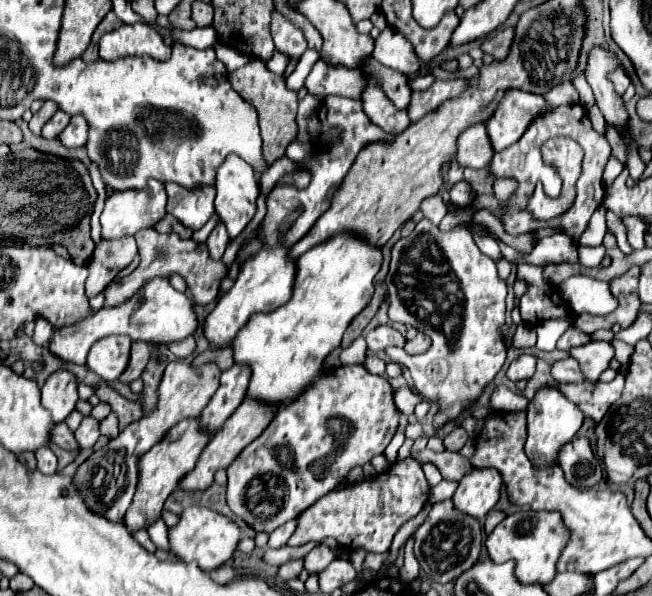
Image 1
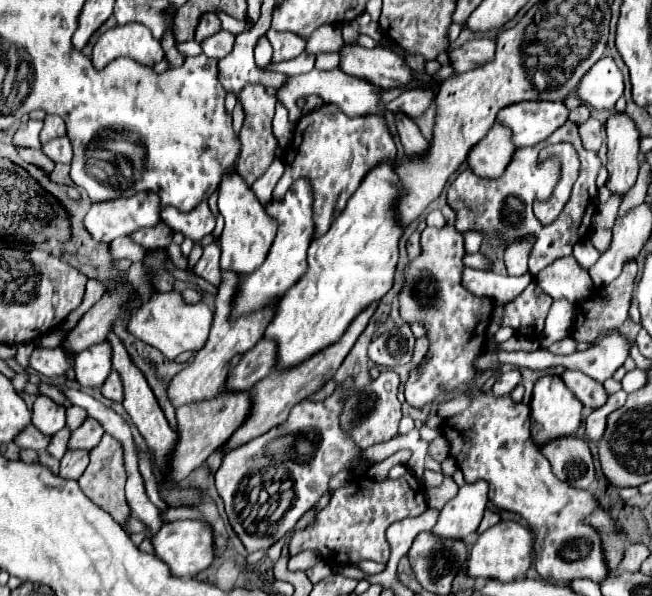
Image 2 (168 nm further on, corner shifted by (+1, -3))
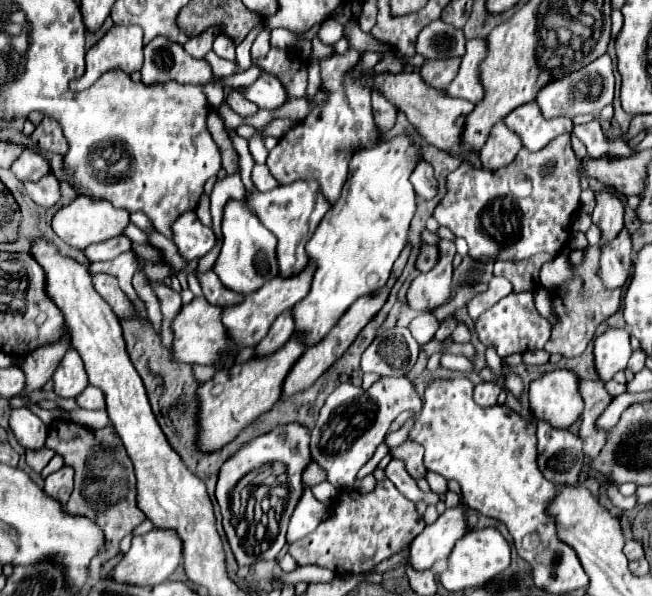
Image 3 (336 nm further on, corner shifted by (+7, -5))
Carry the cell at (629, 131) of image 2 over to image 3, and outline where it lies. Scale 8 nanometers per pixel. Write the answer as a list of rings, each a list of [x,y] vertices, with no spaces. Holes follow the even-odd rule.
[[[605,189],[597,193],[597,207],[591,217],[593,223],[599,225],[603,231],[601,245],[615,239],[617,233],[623,229],[623,215],[625,215],[625,205],[613,191]]]

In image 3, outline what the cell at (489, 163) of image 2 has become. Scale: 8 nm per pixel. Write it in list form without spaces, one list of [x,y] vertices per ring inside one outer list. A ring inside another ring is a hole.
[[[501,121],[493,127],[493,131],[489,133],[489,139],[479,151],[481,165],[487,171],[497,171],[501,167],[507,167],[515,159],[515,155],[521,151],[521,147],[523,145],[521,145],[519,135],[509,131],[505,123]]]

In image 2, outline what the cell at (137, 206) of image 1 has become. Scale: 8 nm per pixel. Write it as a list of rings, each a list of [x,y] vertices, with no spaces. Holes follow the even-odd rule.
[[[137,193],[129,199],[93,203],[83,219],[83,227],[95,241],[111,243],[117,237],[157,225],[159,221],[159,199],[155,199],[155,193]]]

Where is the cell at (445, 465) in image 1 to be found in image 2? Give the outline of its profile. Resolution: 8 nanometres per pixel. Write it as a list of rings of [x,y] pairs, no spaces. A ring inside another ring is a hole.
[[[445,477],[445,481],[443,481],[441,487],[427,489],[427,503],[429,503],[431,509],[441,511],[443,505],[457,495],[457,491],[459,491],[459,487],[453,483],[453,479],[451,477]]]

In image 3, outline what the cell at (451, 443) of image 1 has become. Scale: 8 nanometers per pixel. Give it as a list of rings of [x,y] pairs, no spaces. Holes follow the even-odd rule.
[[[405,441],[403,445],[391,449],[391,455],[395,459],[401,459],[405,461],[405,467],[407,471],[411,473],[411,477],[423,477],[427,473],[425,465],[423,465],[423,453],[425,449],[419,445],[419,443],[413,443],[413,441]]]

